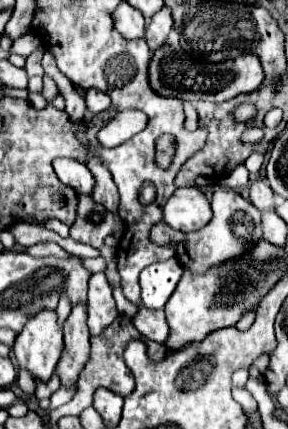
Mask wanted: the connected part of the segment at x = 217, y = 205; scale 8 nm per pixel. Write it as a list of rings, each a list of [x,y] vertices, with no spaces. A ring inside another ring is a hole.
[[[218,187],[218,191],[212,195],[212,211],[214,211],[212,221],[196,233],[172,231],[166,223],[160,223],[160,225],[156,225],[156,229],[152,229],[152,239],[156,243],[168,243],[170,239],[174,239],[176,241],[176,257],[182,263],[182,267],[186,267],[192,273],[204,273],[220,261],[238,257],[240,253],[250,249],[250,245],[262,237],[260,211],[254,209],[254,205],[248,199],[234,193],[232,189]]]

